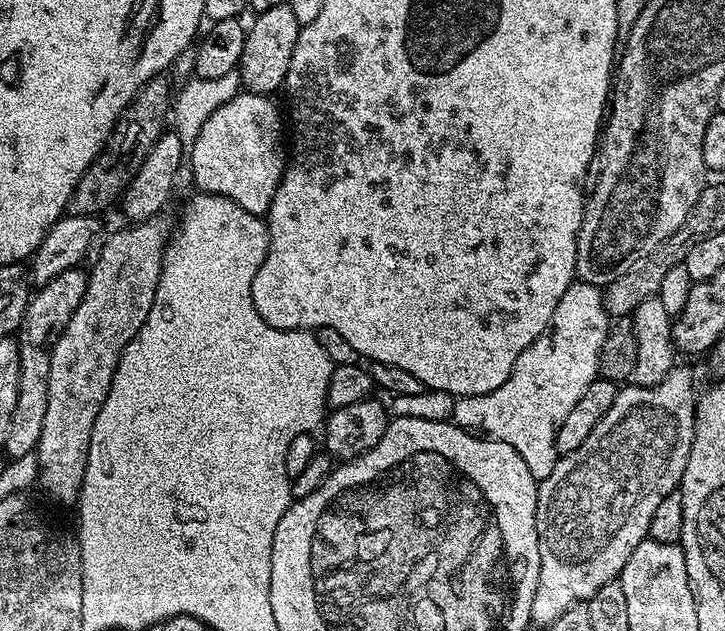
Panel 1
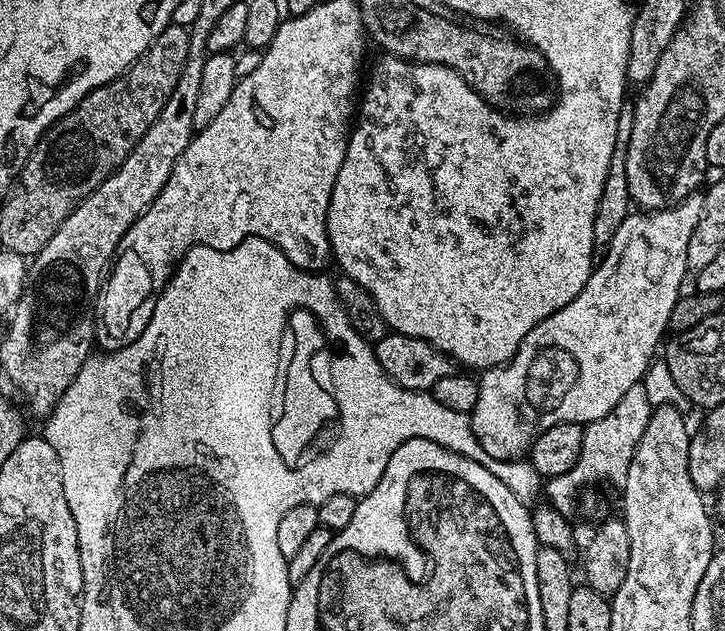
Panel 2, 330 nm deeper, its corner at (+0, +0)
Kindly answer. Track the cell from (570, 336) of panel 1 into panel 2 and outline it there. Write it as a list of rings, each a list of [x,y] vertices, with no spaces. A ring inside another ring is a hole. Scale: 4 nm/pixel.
[[[693,194],[673,208],[661,208],[659,212],[640,210],[628,215],[622,226],[618,226],[618,234],[608,243],[604,261],[593,267],[592,277],[582,286],[582,294],[562,306],[562,310],[550,314],[550,318],[538,322],[522,338],[522,346],[518,346],[507,364],[487,369],[479,377],[478,402],[470,419],[474,434],[488,456],[494,460],[519,460],[542,430],[559,424],[585,426],[604,418],[630,386],[645,379],[652,355],[655,352],[657,355],[665,339],[664,332],[669,331],[670,310],[680,301],[684,276],[689,275],[686,246],[690,246],[690,234],[698,226],[703,205],[703,195]]]

